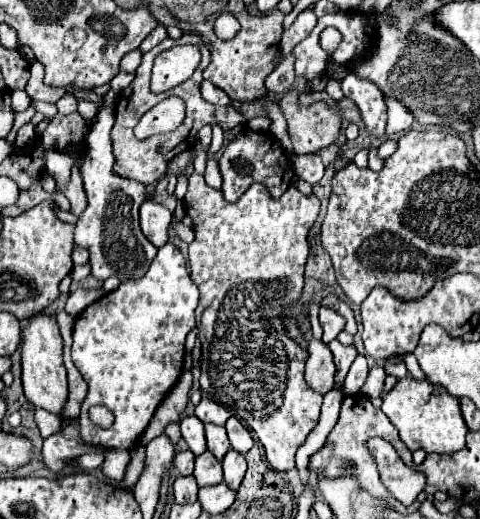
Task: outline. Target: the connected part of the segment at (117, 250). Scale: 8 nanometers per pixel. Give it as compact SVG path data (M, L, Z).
M104 105L98 111L96 127L92 127L92 133L88 135L88 151L84 163L80 165L88 207L80 215L80 221L76 223L76 231L74 231L76 245L84 247L90 253L92 275L98 281L106 281L112 275L118 275L120 281L126 281L126 277L138 279L148 271L158 251L144 237L138 223L138 207L148 195L146 187L142 183L136 183L132 179L114 173L114 155L110 143L112 125L114 125L114 109Z

